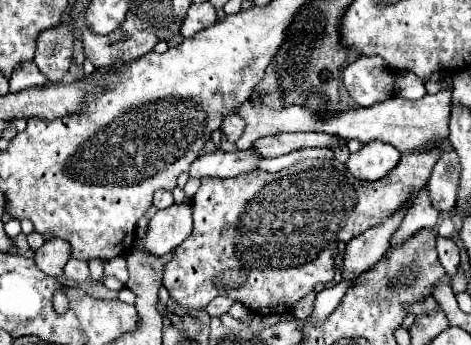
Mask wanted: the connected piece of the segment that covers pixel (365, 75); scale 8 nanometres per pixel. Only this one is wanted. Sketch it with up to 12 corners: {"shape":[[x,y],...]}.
{"shape":[[359,57],[343,71],[349,95],[371,107],[395,95],[381,57]]}

